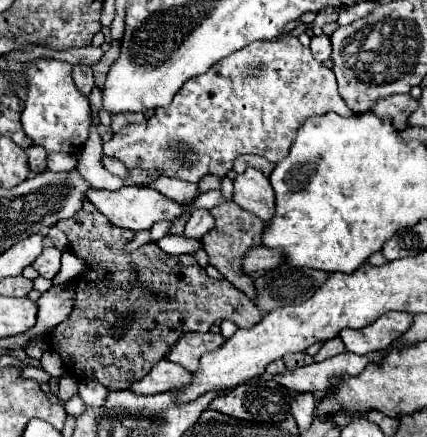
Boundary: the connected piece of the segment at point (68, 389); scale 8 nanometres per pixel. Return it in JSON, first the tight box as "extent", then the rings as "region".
{"extent":[57,376,77,402],"region":[[[63,376],[61,382],[59,382],[59,394],[57,394],[57,398],[61,402],[67,402],[73,394],[77,394],[77,380],[69,378],[69,376]]]}

